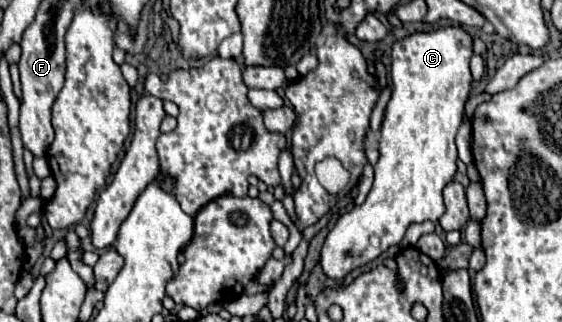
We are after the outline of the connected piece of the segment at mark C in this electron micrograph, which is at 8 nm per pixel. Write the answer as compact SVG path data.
M445 27L433 33L415 33L393 45L393 95L385 109L385 119L379 139L379 161L375 163L375 181L365 201L353 211L339 217L321 249L321 267L329 279L345 279L347 273L359 269L389 247L399 245L411 223L437 221L445 213L441 191L457 171L455 135L463 123L463 105L471 91L469 59L473 55L471 35L461 27Z

